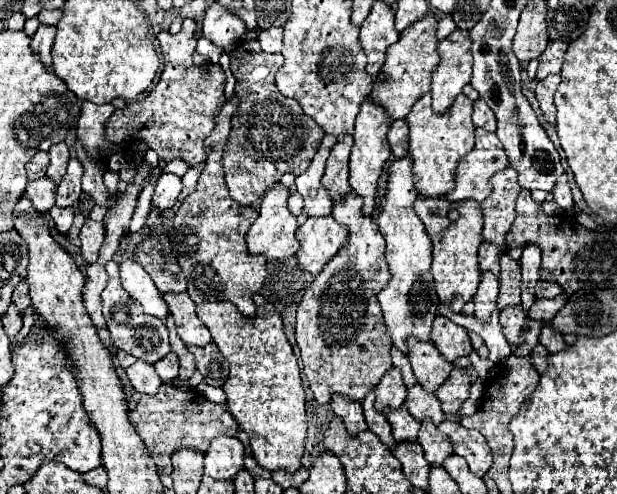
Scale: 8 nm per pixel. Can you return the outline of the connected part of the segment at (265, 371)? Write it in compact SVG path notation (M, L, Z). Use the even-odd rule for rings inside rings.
M260 294L254 296L254 302L254 318L244 318L230 302L206 302L196 306L196 314L210 330L222 356L230 362L230 376L222 386L226 392L226 406L240 430L248 434L254 460L264 470L288 470L294 474L302 468L306 440L300 367L286 340L282 318L276 308Z

